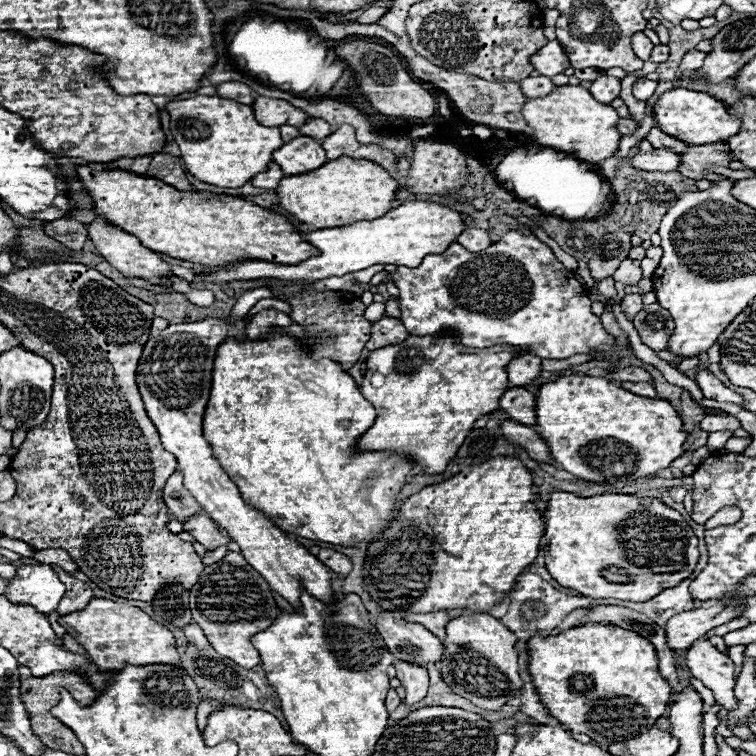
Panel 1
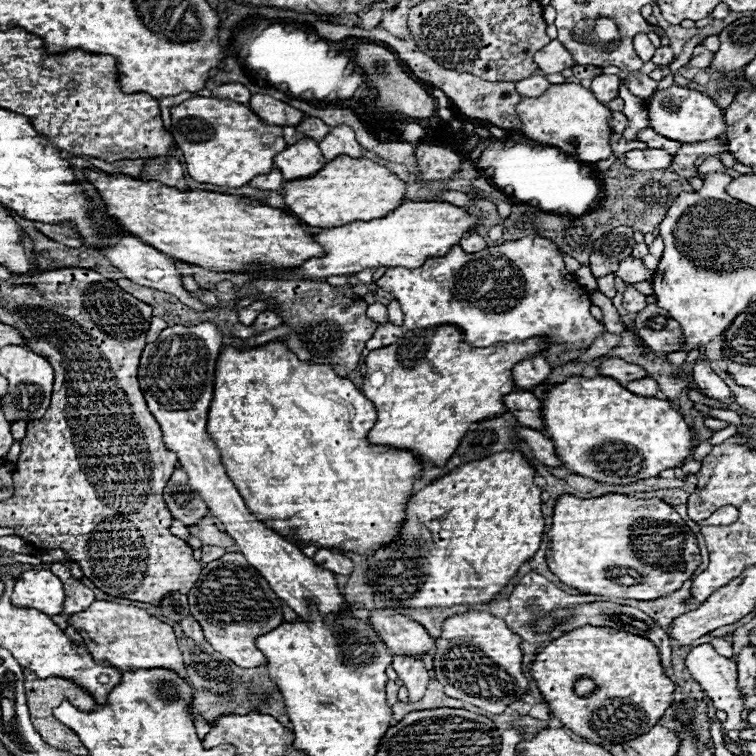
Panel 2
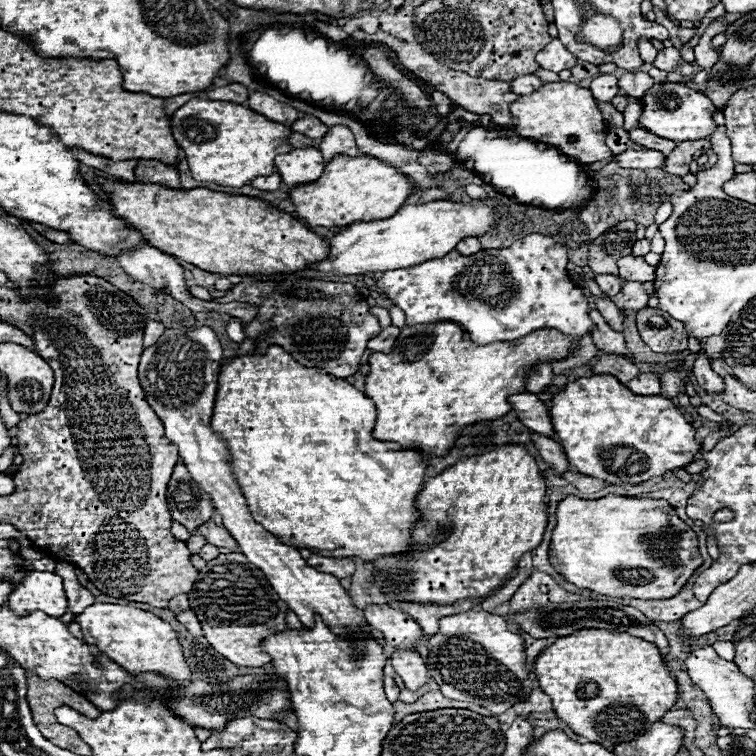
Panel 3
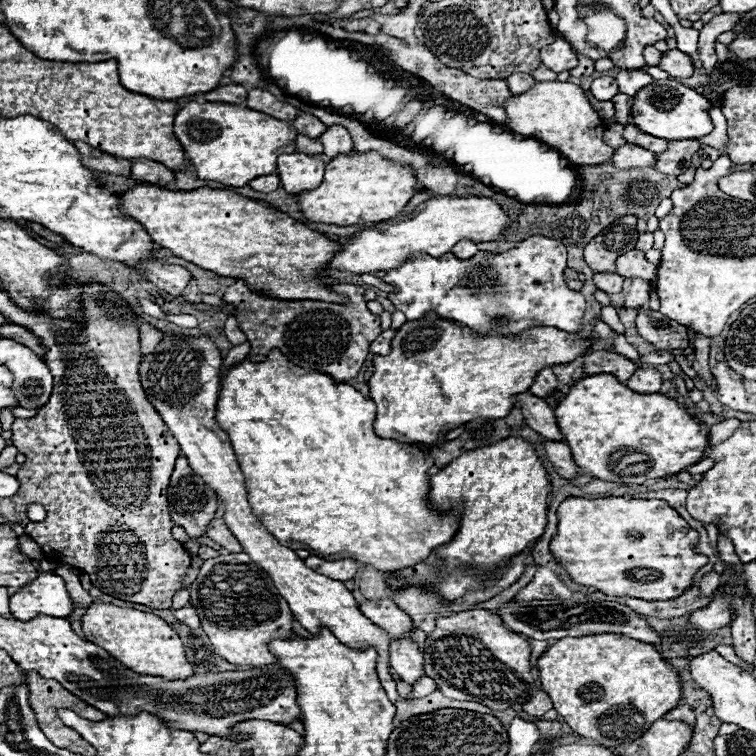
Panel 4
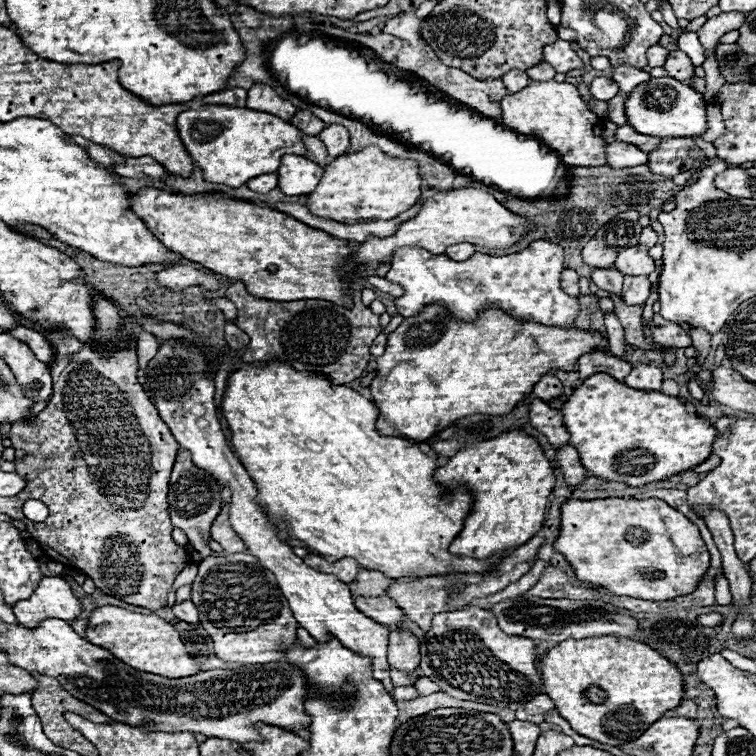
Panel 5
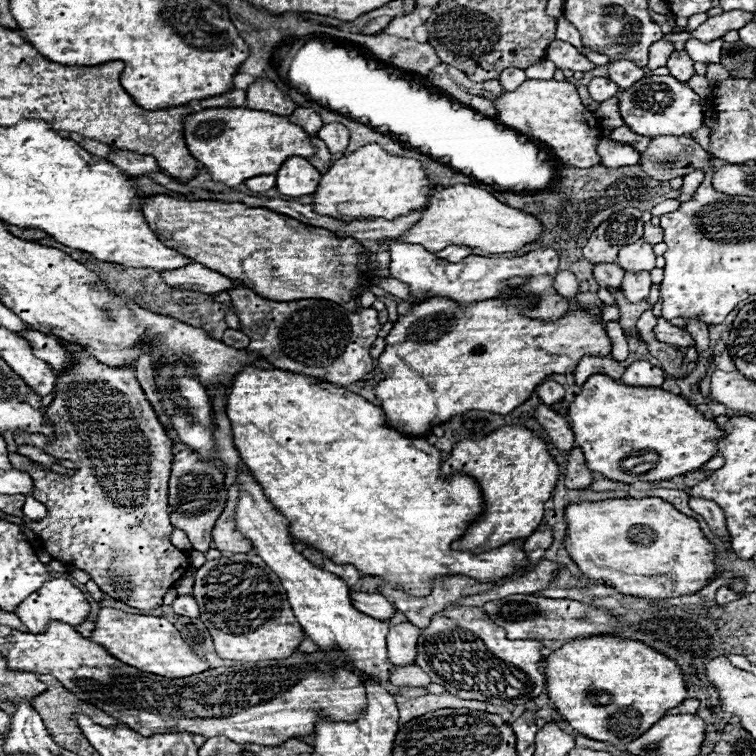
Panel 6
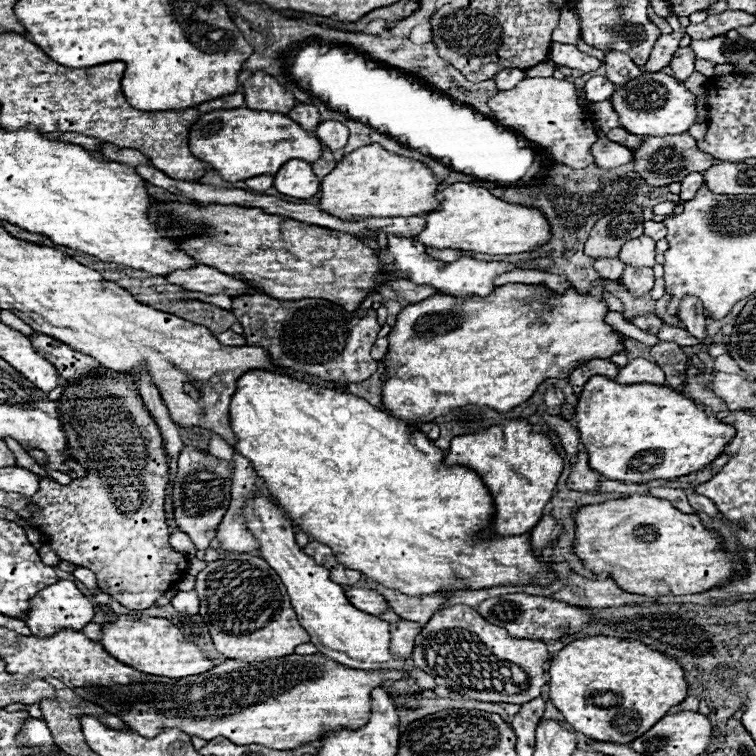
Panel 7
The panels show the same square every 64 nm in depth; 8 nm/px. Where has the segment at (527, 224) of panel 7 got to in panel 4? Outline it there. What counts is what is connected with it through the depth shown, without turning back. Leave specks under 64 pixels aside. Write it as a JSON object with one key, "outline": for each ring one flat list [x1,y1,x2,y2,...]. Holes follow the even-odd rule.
{"outline":[[482,194,472,196,434,196,422,202,410,216,396,216,380,224,380,230,366,228,354,238,348,238,342,244,342,250,336,252,336,258,330,262,330,268,338,268,350,274,366,274,376,270,392,270,400,266,412,252,426,252,434,258,448,254,448,250,460,242,492,242,500,240,508,226,512,224,510,216,492,200]]}

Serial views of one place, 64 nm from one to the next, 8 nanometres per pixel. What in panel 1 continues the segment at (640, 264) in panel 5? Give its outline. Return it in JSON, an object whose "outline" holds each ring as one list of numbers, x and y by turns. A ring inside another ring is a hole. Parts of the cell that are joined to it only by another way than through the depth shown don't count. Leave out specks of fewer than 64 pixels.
{"outline":[[626,258,620,268,614,272,614,280,622,282,622,284,638,284,642,280,642,268,640,268,640,262,638,260,630,260]]}

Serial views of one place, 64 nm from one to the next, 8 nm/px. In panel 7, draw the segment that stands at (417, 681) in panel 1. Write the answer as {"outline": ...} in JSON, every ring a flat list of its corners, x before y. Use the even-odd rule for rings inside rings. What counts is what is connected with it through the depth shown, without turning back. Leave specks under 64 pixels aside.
{"outline":[[402,618,398,622,390,624,390,650,396,656,402,658,410,658,412,650,414,650,414,638,420,634,420,624,418,622,404,622]]}

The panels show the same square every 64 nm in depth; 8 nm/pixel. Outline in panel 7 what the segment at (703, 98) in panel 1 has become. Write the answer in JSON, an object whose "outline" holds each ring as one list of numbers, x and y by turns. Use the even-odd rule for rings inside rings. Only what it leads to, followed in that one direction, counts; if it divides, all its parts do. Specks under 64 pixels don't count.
{"outline":[[662,72,658,74,640,74,638,78,632,78,630,82,616,86,616,92,608,98,612,102,614,112,618,114,618,122,624,130,636,136,670,136,670,134,684,134,692,124,696,124,696,98,690,94,680,82,676,82,672,76,666,76]]}

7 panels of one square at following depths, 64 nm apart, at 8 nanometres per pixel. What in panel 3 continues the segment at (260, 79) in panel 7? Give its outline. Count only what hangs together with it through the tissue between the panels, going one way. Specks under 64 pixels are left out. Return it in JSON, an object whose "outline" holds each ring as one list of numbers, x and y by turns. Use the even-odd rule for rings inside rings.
{"outline":[[252,92,248,98,248,108,256,110,258,114,264,114,266,118,274,120,274,122,282,122,286,126,290,126,294,120,300,118,300,112,284,102,278,102,276,98,264,94,264,92]]}

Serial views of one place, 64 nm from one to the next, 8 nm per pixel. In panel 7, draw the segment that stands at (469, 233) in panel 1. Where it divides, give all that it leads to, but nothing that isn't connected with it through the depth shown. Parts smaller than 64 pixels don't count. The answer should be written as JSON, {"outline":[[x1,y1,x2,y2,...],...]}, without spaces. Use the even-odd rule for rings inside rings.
{"outline":[[426,248,426,252,434,260,442,260,442,262,454,262,454,260,458,260,462,256,458,250,434,250,434,248]]}

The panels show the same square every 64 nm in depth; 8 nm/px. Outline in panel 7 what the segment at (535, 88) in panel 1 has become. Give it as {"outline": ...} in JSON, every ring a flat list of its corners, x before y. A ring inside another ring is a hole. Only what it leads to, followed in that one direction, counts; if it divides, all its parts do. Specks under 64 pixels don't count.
{"outline":[[504,68,494,76,494,82,498,90,512,90,512,86,516,86,516,82,520,82,522,78,524,78,524,70]]}

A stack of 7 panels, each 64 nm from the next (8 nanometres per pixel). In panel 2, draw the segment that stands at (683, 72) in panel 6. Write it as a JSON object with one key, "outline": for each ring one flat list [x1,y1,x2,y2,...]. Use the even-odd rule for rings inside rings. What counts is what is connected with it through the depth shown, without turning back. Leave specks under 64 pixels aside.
{"outline":[[660,46,660,48,656,48,656,54,654,54,652,62,654,62,656,66,668,66,668,64,672,64,672,62,674,62,674,52,672,52,672,48,670,48,670,46]]}

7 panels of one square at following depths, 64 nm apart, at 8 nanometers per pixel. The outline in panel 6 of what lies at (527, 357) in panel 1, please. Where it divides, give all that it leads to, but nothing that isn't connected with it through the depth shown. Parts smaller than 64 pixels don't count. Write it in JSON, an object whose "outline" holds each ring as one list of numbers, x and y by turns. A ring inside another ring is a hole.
{"outline":[[552,380,542,382,542,384,536,388,536,392,538,392,540,400,542,400,546,406,552,406,552,404,556,404,556,402,560,402,560,400,564,398,564,388,562,388,558,382,552,382]]}

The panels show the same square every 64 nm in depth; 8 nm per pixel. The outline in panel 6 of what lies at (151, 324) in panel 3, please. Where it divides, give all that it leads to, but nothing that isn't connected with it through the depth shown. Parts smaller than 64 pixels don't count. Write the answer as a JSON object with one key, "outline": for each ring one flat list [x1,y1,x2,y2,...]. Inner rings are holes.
{"outline":[[144,344,142,350,144,350,144,354,142,354,142,356,138,358,138,362,136,362,136,378,138,378,140,386,142,386,142,390,144,390,146,398,148,398,148,402,152,404,152,408,154,408,158,420,160,420,162,426,168,430,172,444,178,444,178,436,176,436,176,432,174,432,174,428,172,428,172,424,170,424,168,414,166,414,164,408,162,408,162,398,160,398,158,388,156,388,156,384,154,384,154,370,152,370,152,364,150,364,150,354,148,354,148,352,150,352,150,346]]}

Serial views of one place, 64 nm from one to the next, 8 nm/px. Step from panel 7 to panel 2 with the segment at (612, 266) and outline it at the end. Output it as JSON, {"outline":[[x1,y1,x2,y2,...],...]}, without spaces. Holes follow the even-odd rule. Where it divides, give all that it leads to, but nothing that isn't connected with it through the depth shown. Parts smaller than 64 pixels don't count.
{"outline":[[608,274,608,276,602,276,602,278,598,278,598,290,600,290,602,294,606,294,608,298,614,298,614,296,616,296,614,274]]}

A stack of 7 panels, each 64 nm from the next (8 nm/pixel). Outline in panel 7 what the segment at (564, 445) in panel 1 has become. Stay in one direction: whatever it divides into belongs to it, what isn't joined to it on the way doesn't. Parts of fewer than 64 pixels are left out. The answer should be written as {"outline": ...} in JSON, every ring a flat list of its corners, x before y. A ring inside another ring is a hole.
{"outline":[[594,376,584,386,576,422,580,440,590,456,590,468,610,480,644,484,650,480,672,480,704,470,712,464,736,436,736,428,706,414,696,402,668,386,658,384,618,384,604,376],[646,454,660,456,660,464,646,472,630,468,630,462]]}

